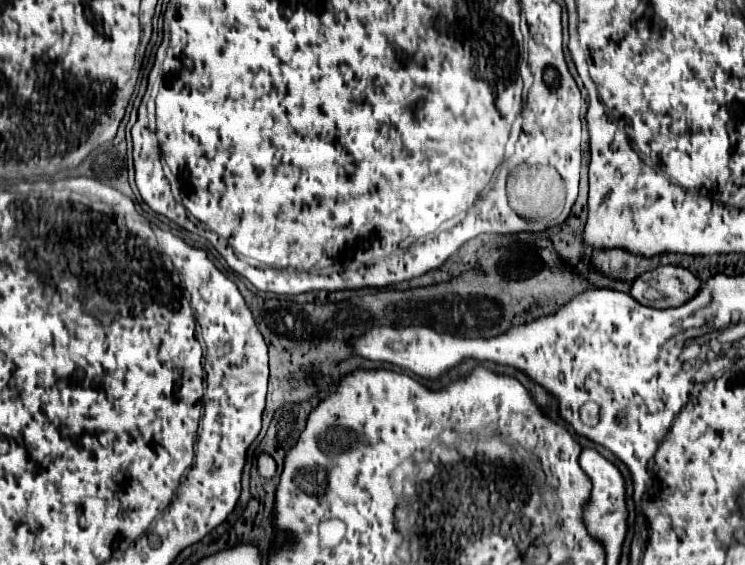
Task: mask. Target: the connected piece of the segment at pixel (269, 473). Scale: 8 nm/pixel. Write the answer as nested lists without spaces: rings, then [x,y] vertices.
[[[262,452],[258,454],[258,472],[264,476],[264,478],[272,478],[274,472],[276,472],[276,462],[270,454]]]

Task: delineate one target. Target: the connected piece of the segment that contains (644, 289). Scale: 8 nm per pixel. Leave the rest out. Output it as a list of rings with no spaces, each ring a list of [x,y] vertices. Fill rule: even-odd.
[[[660,266],[660,276],[656,270],[652,272],[644,272],[642,276],[638,276],[634,282],[632,282],[632,288],[630,288],[630,296],[634,300],[638,300],[640,304],[644,306],[650,306],[650,308],[672,308],[672,306],[682,306],[684,302],[688,302],[700,288],[700,280],[690,274],[686,268],[680,268],[680,266]]]

